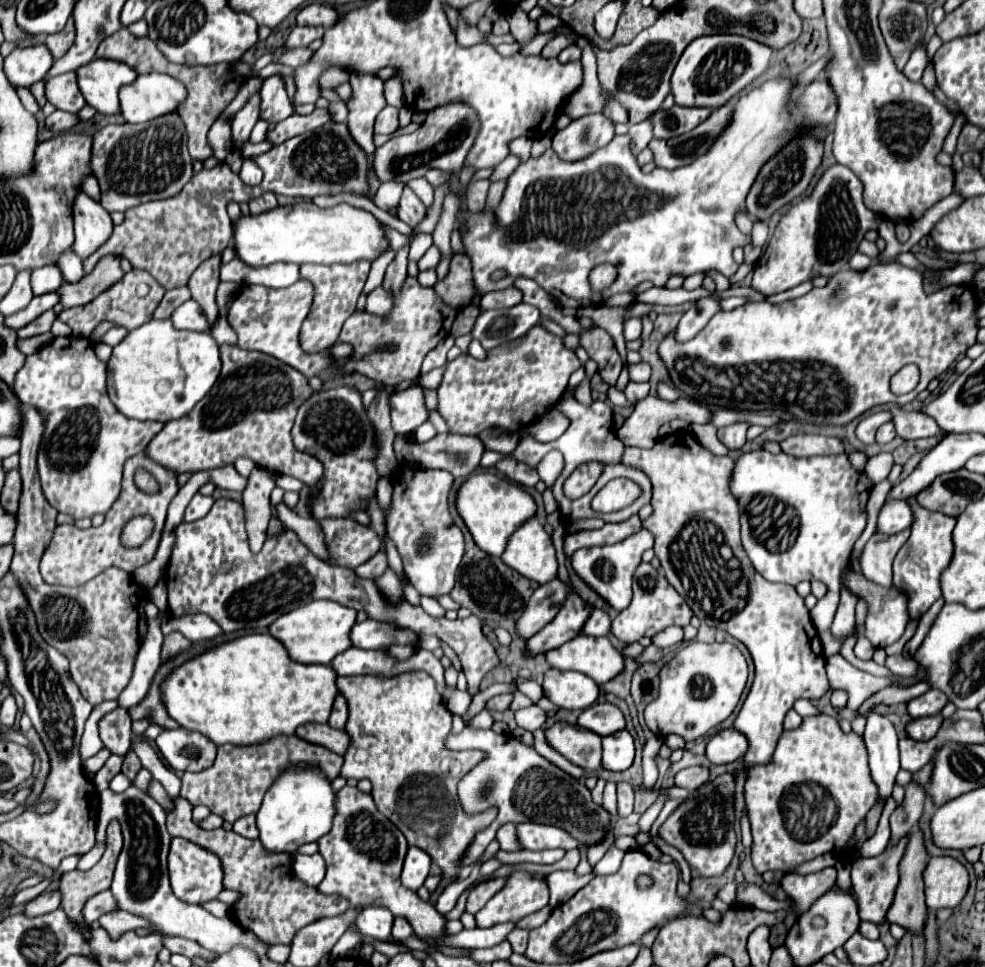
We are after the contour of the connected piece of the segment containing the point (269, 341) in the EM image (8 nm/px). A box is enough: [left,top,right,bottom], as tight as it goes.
[227,280,333,378]

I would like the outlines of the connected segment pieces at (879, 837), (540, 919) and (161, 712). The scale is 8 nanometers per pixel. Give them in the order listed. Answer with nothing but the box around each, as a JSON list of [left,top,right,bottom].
[[861,798,895,856],[517,906,551,930],[129,664,179,730]]

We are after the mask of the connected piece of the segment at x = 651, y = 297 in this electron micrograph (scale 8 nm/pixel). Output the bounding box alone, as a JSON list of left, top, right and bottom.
[635,288,713,306]

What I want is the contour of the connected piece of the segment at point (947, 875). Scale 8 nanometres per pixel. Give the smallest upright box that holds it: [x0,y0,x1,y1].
[923,856,969,910]

